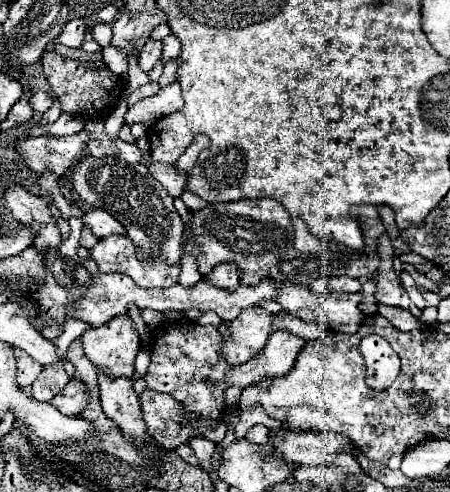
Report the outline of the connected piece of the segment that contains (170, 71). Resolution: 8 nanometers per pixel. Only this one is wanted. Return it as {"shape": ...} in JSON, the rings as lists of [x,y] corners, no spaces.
{"shape":[[[175,57],[175,59],[171,59],[167,65],[165,65],[165,69],[163,69],[163,75],[161,75],[161,79],[159,79],[159,85],[161,87],[165,87],[165,85],[169,85],[171,81],[175,81],[175,77],[177,77],[177,69],[179,69],[179,57]]]}

